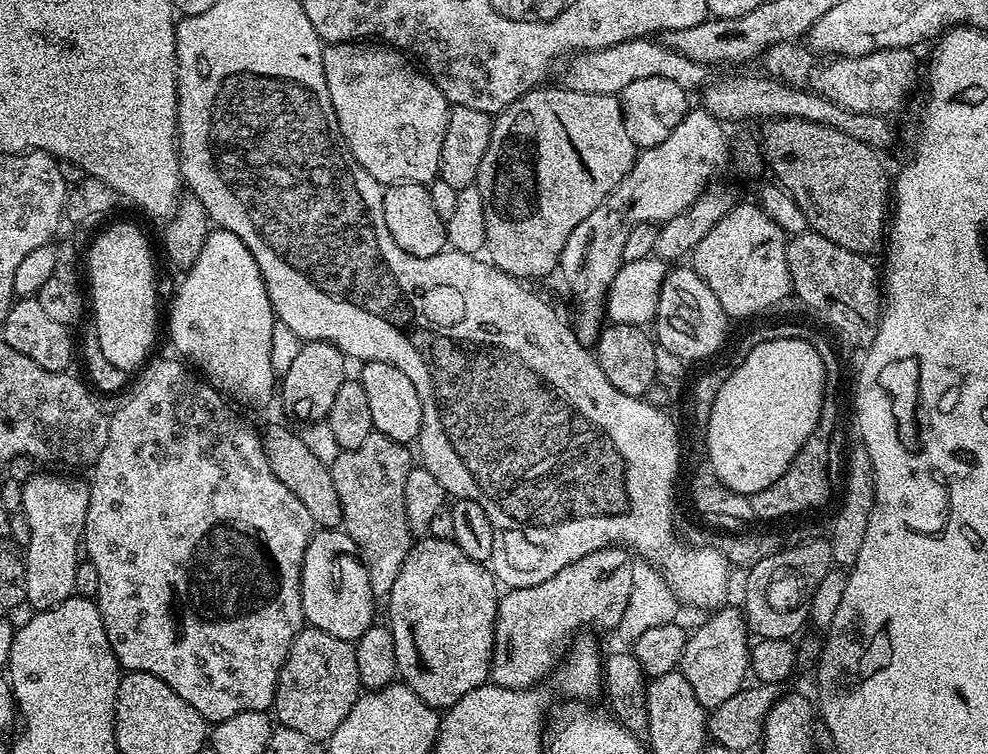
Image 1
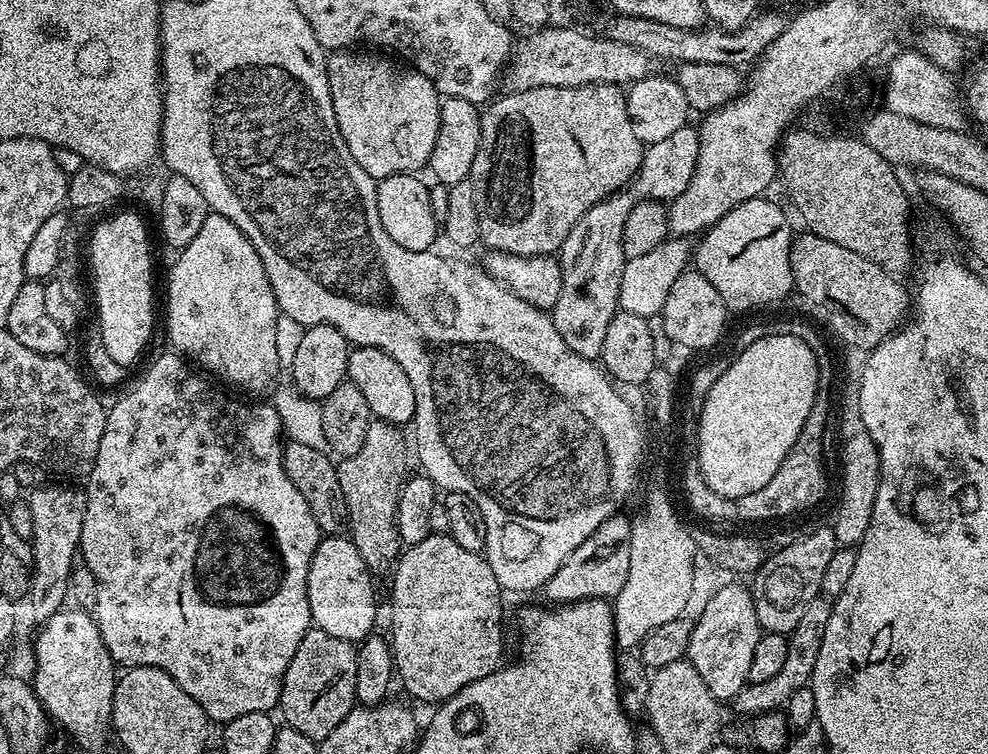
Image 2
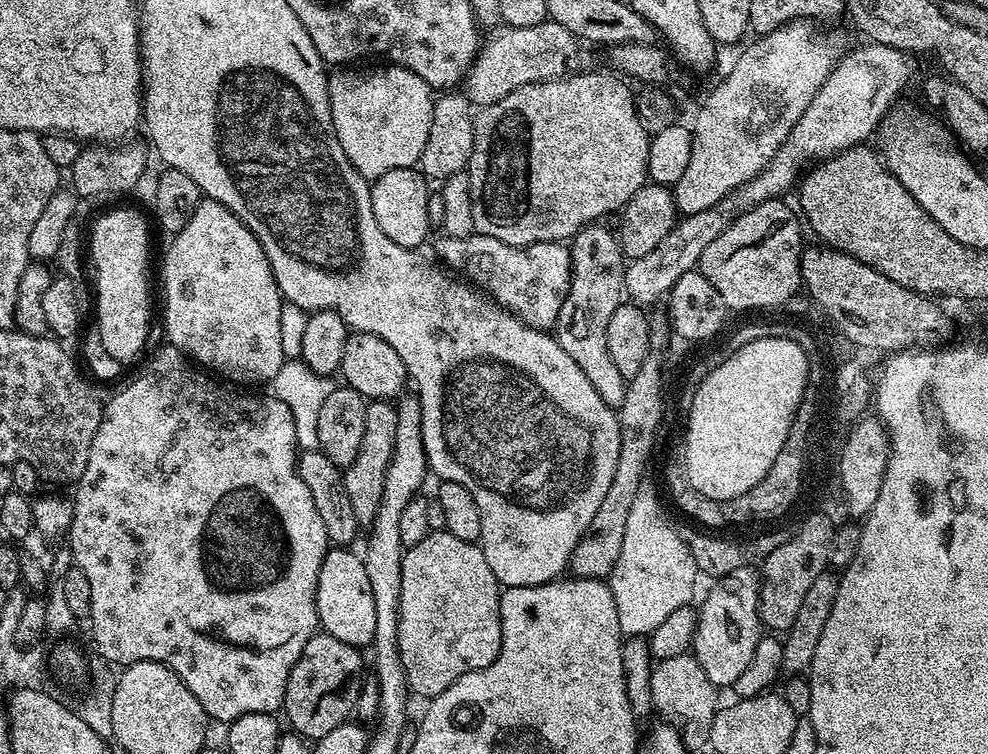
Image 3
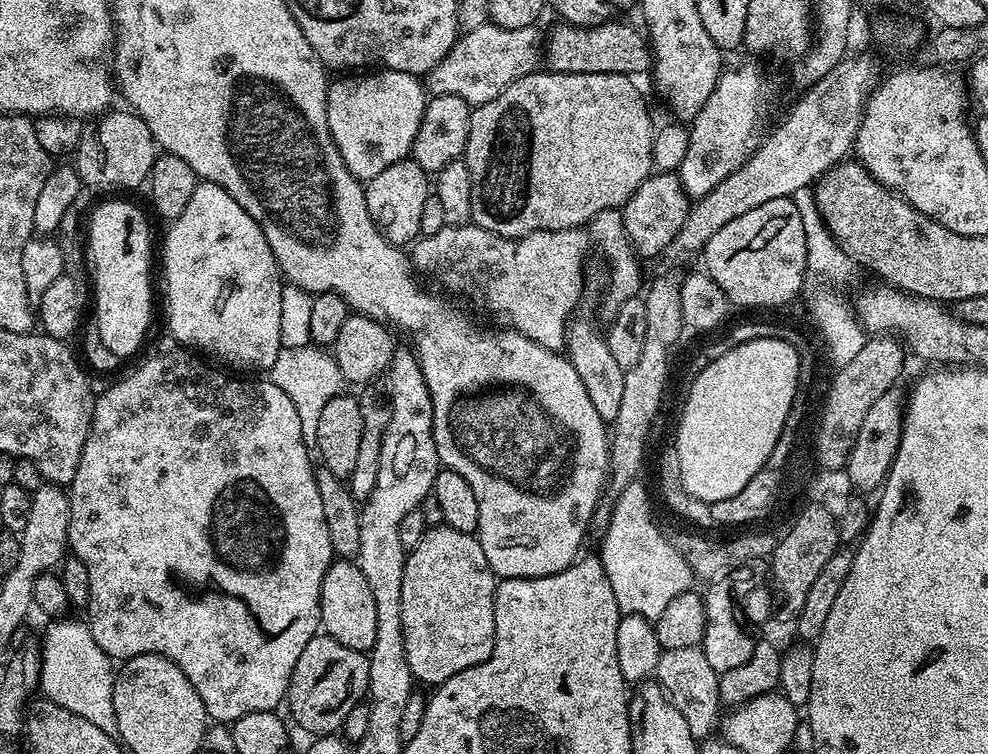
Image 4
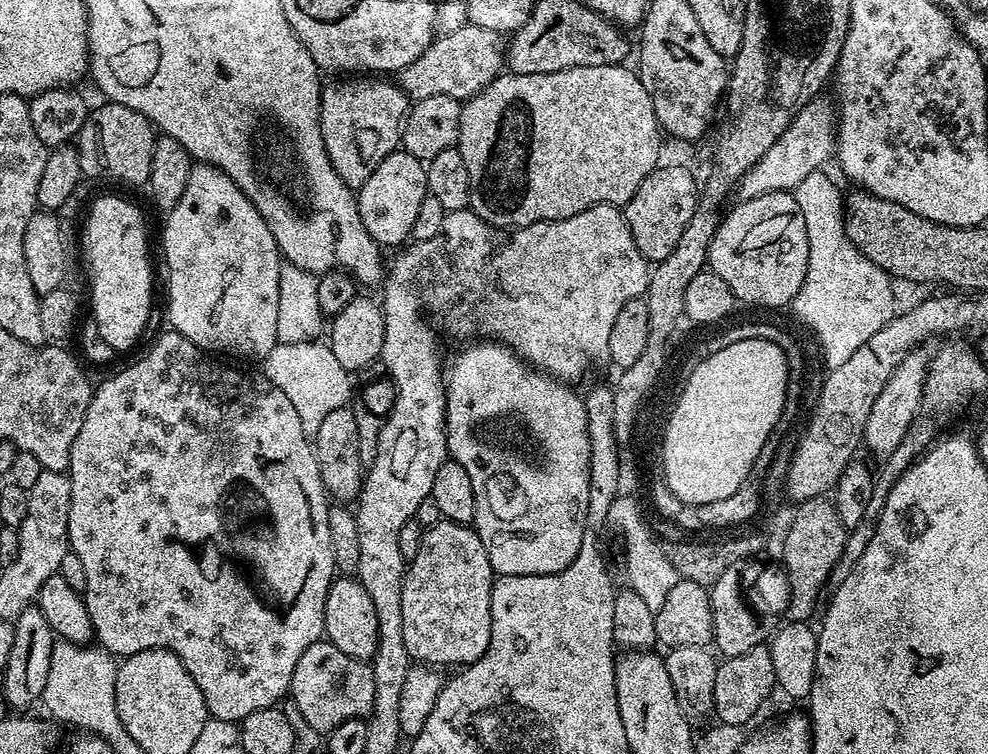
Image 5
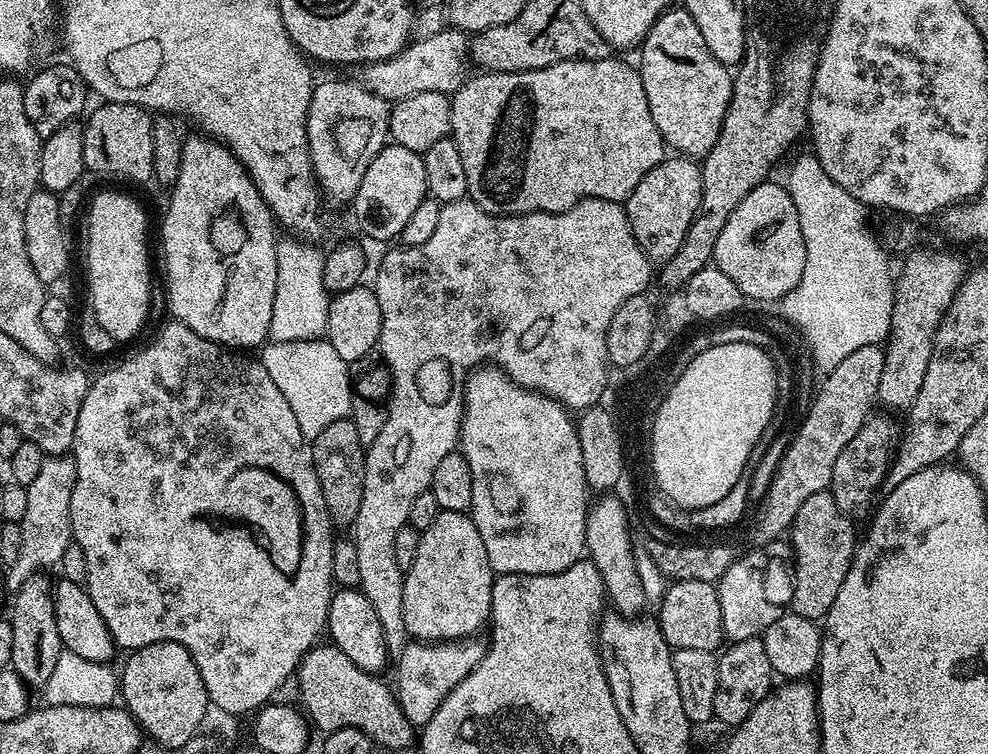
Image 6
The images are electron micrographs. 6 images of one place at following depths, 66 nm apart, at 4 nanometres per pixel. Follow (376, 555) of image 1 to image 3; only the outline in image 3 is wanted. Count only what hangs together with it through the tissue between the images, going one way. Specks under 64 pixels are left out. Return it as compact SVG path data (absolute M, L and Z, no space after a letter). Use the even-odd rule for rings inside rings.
M387 400L371 401L366 410L366 430L362 433L362 447L358 450L358 458L354 458L354 462L350 462L350 466L343 469L346 494L350 494L354 518L358 518L361 526L371 526L378 514L382 490L386 486L386 474L392 464L394 438L397 434L396 404Z

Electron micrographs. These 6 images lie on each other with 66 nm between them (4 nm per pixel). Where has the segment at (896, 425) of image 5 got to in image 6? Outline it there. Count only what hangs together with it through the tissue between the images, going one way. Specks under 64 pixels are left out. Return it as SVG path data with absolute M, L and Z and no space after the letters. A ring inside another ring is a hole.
M952 252L907 253L908 261L904 269L899 269L895 277L896 301L892 311L892 331L888 334L883 349L885 365L878 383L876 399L888 408L911 408L922 378L926 378L926 366L930 366L930 354L936 328L944 318L944 313L955 298L961 281L966 275L966 267Z

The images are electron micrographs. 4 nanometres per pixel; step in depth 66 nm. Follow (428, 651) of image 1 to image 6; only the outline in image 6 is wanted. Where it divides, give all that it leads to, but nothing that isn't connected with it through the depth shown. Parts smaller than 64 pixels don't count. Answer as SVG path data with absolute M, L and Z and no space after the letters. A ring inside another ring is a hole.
M440 512L430 522L425 532L420 533L418 554L414 566L404 573L402 590L402 618L409 637L416 642L439 642L442 640L467 640L475 637L480 627L489 623L492 615L492 582L494 573L490 558L486 558L486 546L478 526L471 515L463 512Z

